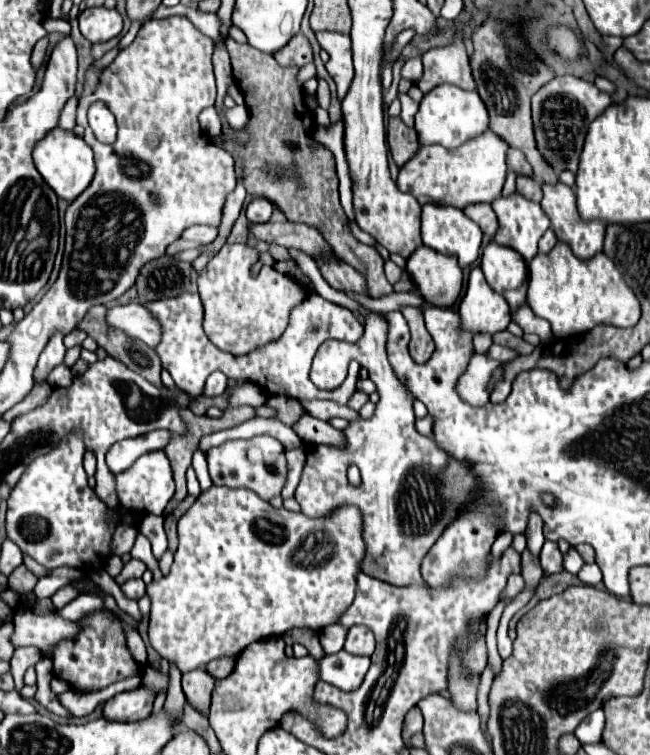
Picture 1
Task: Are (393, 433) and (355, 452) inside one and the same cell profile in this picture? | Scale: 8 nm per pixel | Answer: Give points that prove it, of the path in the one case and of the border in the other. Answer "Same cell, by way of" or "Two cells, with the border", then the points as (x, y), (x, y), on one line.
Same cell, by way of (361, 459)

